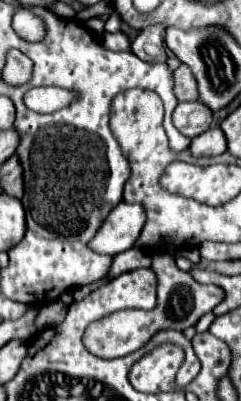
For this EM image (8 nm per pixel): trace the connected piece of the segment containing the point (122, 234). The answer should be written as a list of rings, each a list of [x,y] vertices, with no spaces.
[[[122,200],[108,214],[106,222],[102,224],[102,230],[98,230],[94,242],[90,242],[90,248],[98,254],[110,254],[110,256],[130,250],[140,238],[144,222],[146,222],[144,206],[128,204]]]

